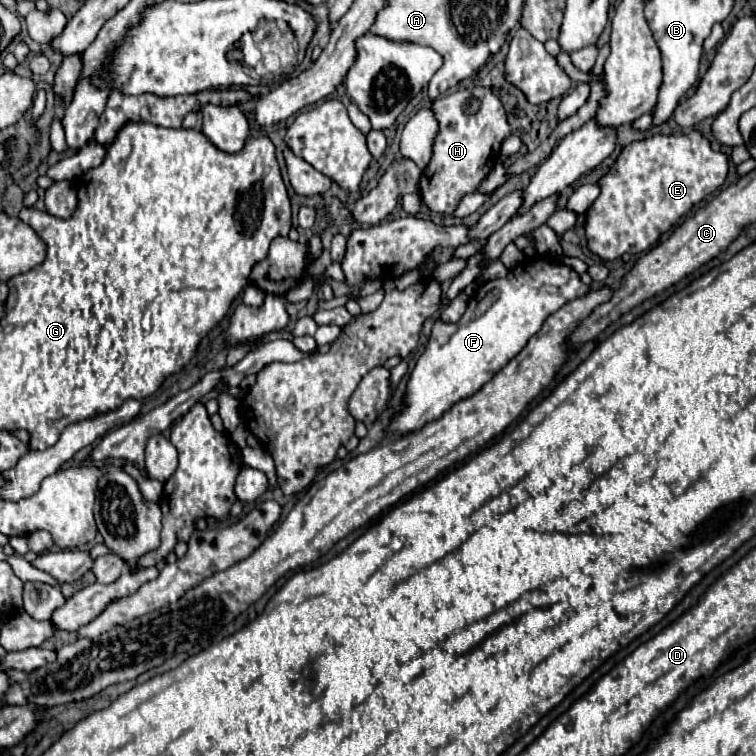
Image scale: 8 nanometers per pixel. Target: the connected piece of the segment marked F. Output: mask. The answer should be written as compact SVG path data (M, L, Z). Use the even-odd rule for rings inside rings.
M544 258L528 266L516 266L504 278L484 282L468 300L468 308L456 324L436 320L428 344L406 384L404 408L392 416L386 436L392 438L420 430L426 422L438 420L448 412L452 404L470 398L526 346L552 312L586 292L588 286L580 282L572 268Z

